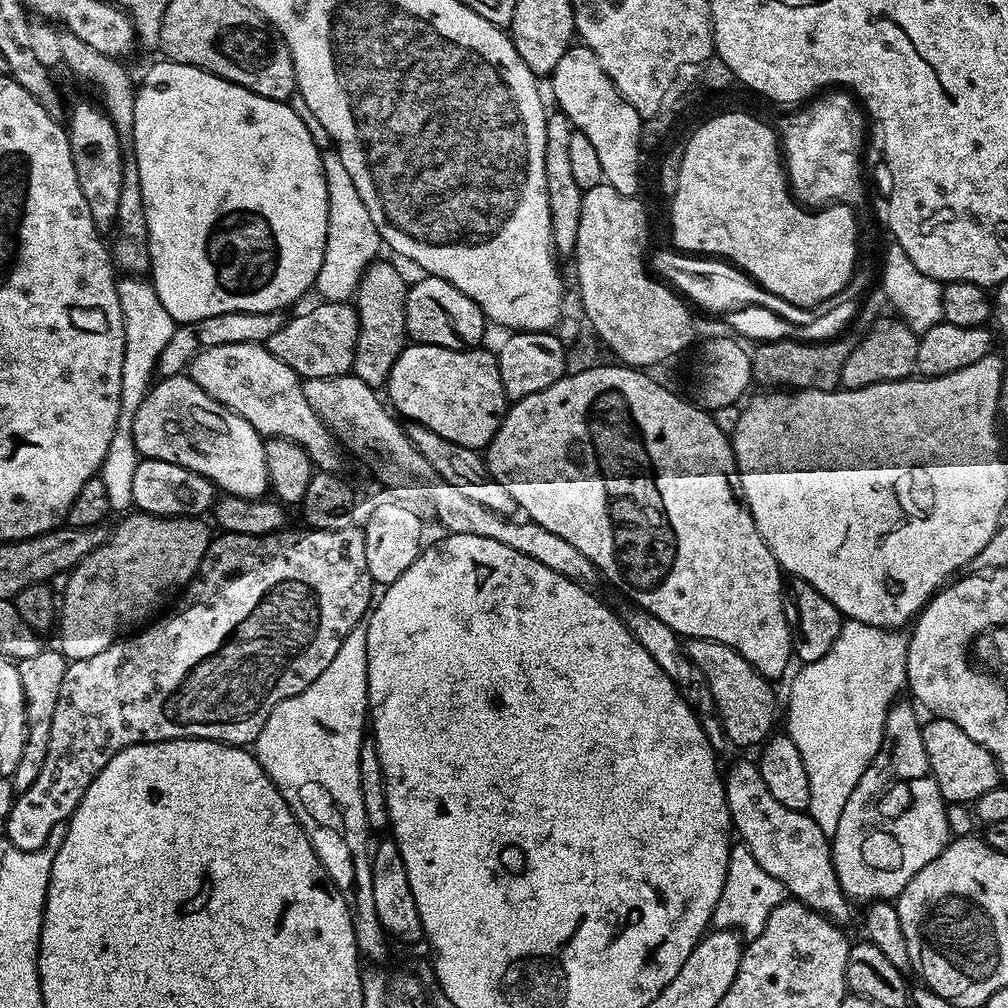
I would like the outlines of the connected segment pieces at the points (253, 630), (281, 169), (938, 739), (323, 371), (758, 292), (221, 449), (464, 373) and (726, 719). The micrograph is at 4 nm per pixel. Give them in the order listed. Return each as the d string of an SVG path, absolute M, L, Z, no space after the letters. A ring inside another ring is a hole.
M355 523L342 530L292 527L288 526L283 532L271 532L265 536L221 531L220 537L217 540L215 537L209 543L204 561L200 563L192 581L183 589L182 595L175 601L176 609L169 616L161 615L155 622L141 627L132 634L137 636L132 636L129 640L115 640L113 644L106 646L106 650L102 650L102 654L94 654L94 658L82 658L69 663L66 678L62 678L62 690L58 690L58 702L54 706L54 722L50 726L50 747L46 750L46 762L30 790L19 793L13 799L12 809L8 811L8 820L2 825L3 831L8 831L7 843L11 847L38 850L44 845L50 838L50 830L72 817L78 802L82 802L82 794L86 794L90 782L94 782L102 766L106 766L106 762L110 762L114 754L130 746L163 740L216 740L219 744L255 745L258 734L266 726L272 711L286 698L294 698L302 690L306 690L306 686L310 686L310 682L314 682L314 678L318 678L318 674L322 674L322 670L326 670L326 666L334 662L334 654L338 654L342 642L346 642L346 634L361 627L362 621L374 604L374 585L370 578L370 570L366 566L365 529L359 528Z
M161 59L161 64L156 64L144 76L144 81L139 81L136 91L136 101L134 102L134 126L133 134L130 141L131 151L135 153L138 178L141 179L141 200L144 203L146 226L148 227L148 248L150 267L150 281L156 288L157 296L161 300L162 305L166 308L170 318L175 320L176 324L185 324L186 322L194 322L198 318L210 318L214 314L226 314L227 312L279 312L283 313L284 308L291 306L295 300L300 300L309 291L313 291L316 283L316 275L318 275L322 266L323 250L326 248L327 238L327 188L326 178L323 176L323 162L321 160L321 148L314 142L314 138L310 138L310 130L306 130L306 122L302 122L302 118L298 118L298 114L294 114L291 103L283 100L271 100L270 98L262 98L262 94L254 94L250 90L246 90L242 86L238 86L234 82L230 82L226 78L218 78L214 74L205 72L203 68L195 68L189 64L179 64L173 60Z
M939 718L929 719L922 727L922 746L926 746L926 758L930 758L930 770L938 782L940 795L949 805L971 805L986 790L994 790L1001 787L1002 777L1000 767L996 765L996 759L966 730L954 726L954 722Z
M320 302L317 308L304 312L301 316L285 319L284 325L266 341L266 347L278 362L286 362L290 370L294 370L304 380L325 380L335 376L346 376L351 373L354 362L354 350L358 346L358 314L351 303Z
M660 250L652 258L650 264L673 289L676 289L685 297L690 296L689 301L695 305L710 312L721 312L727 314L734 308L744 307L746 305L762 305L764 309L770 310L774 314L778 314L780 318L785 318L788 322L795 325L806 325L814 322L821 315L825 315L828 311L834 310L842 303L850 301L859 301L861 295L874 284L875 271L870 271L861 267L853 273L852 280L836 295L823 302L816 303L812 307L802 308L796 307L792 303L787 303L785 299L779 298L778 295L770 294L763 287L756 283L747 273L742 272L739 268L731 263L715 260L712 258L703 258L700 256L685 256L679 251ZM864 268L864 269L863 269ZM688 295L688 296L687 296Z
M187 374L165 376L151 385L145 400L134 414L133 436L143 459L174 462L188 468L197 476L205 476L212 481L221 493L258 500L269 491L265 437L256 432L254 426L246 422L246 418L234 414L234 410L222 406L222 402L210 398L210 394L206 394L206 390L202 390L202 386L195 384Z
M409 343L398 354L394 370L390 370L386 385L387 403L401 417L404 415L405 421L426 426L434 430L434 434L458 442L458 446L487 449L504 420L510 401L504 393L495 355L486 349L481 346L450 350L442 346Z
M692 638L687 641L686 651L692 664L706 674L727 743L753 749L763 745L773 731L772 723L776 720L776 692L772 689L775 687L761 672L756 672L754 666L738 654L738 650L722 642Z

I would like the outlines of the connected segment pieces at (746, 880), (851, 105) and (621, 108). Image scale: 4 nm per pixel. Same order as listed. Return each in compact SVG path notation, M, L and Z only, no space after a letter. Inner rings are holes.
M737 843L728 855L726 866L726 882L722 886L722 894L718 898L718 906L714 906L711 927L716 930L735 930L745 941L758 938L762 930L766 930L766 918L786 899L786 889L778 878L770 878L762 866L750 854L745 844Z
M832 90L829 96L817 95L808 102L813 104L805 103L801 112L786 117L778 127L786 179L793 197L801 205L856 206L864 196L864 180L860 177L860 151L864 148L866 116L861 105L855 99L848 100L847 95L849 93L844 90Z
M573 46L566 54L562 54L562 62L553 70L550 77L552 96L556 99L555 107L566 114L573 129L586 138L590 138L604 175L603 183L614 186L618 194L636 196L640 188L640 157L642 151L639 144L641 119L638 110L618 94L614 82L602 70L602 62L594 54L594 50L583 46Z

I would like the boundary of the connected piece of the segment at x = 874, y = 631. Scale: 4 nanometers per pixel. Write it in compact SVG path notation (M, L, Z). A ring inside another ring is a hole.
M845 619L841 623L838 638L834 638L834 646L830 646L830 650L826 650L826 654L822 654L822 658L818 658L818 662L805 664L799 670L801 672L793 678L792 689L788 692L788 728L786 728L786 735L794 742L794 746L798 746L798 754L802 754L802 762L806 762L806 778L810 778L810 802L808 803L807 813L814 818L814 822L818 822L822 834L831 838L838 830L838 822L842 818L846 798L850 798L850 794L854 794L854 786L858 786L862 774L878 754L880 744L884 740L886 714L891 710L892 705L897 703L899 696L896 695L902 690L905 691L908 683L908 636L900 630L866 626L866 622Z

